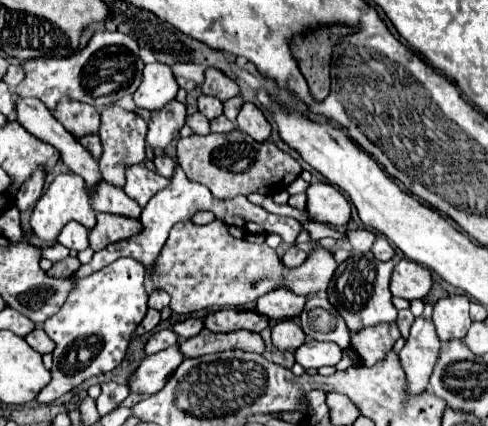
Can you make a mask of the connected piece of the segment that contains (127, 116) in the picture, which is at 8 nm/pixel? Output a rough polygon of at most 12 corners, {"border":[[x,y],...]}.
{"border":[[117,104],[101,110],[101,176],[123,186],[145,159],[147,122]]}

